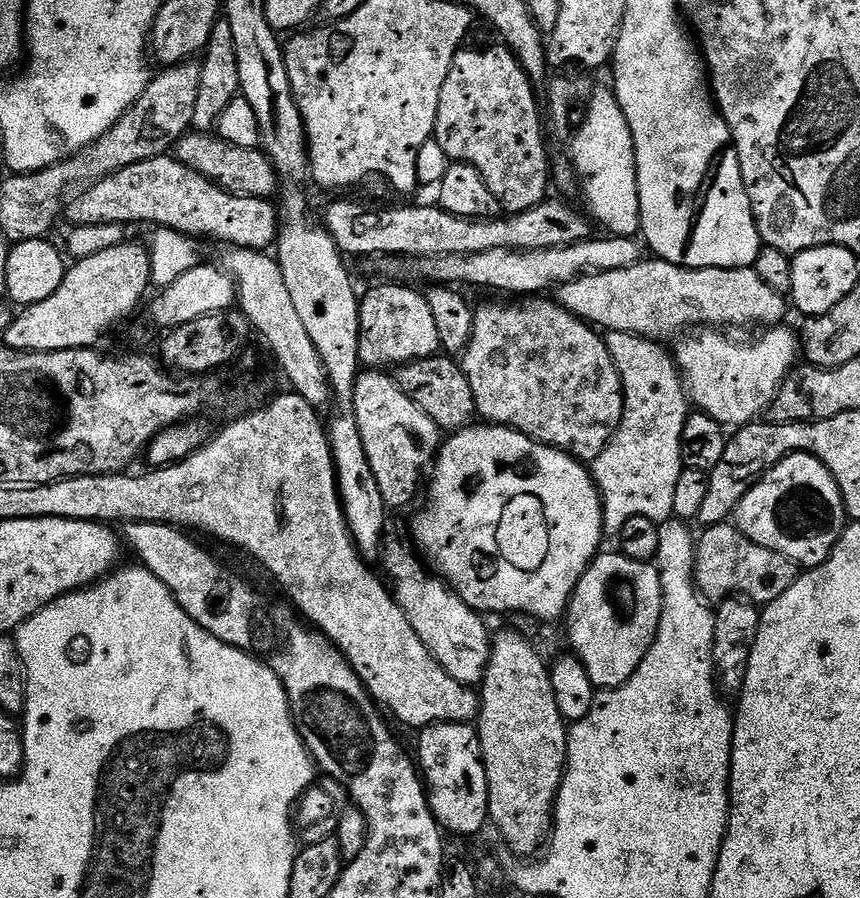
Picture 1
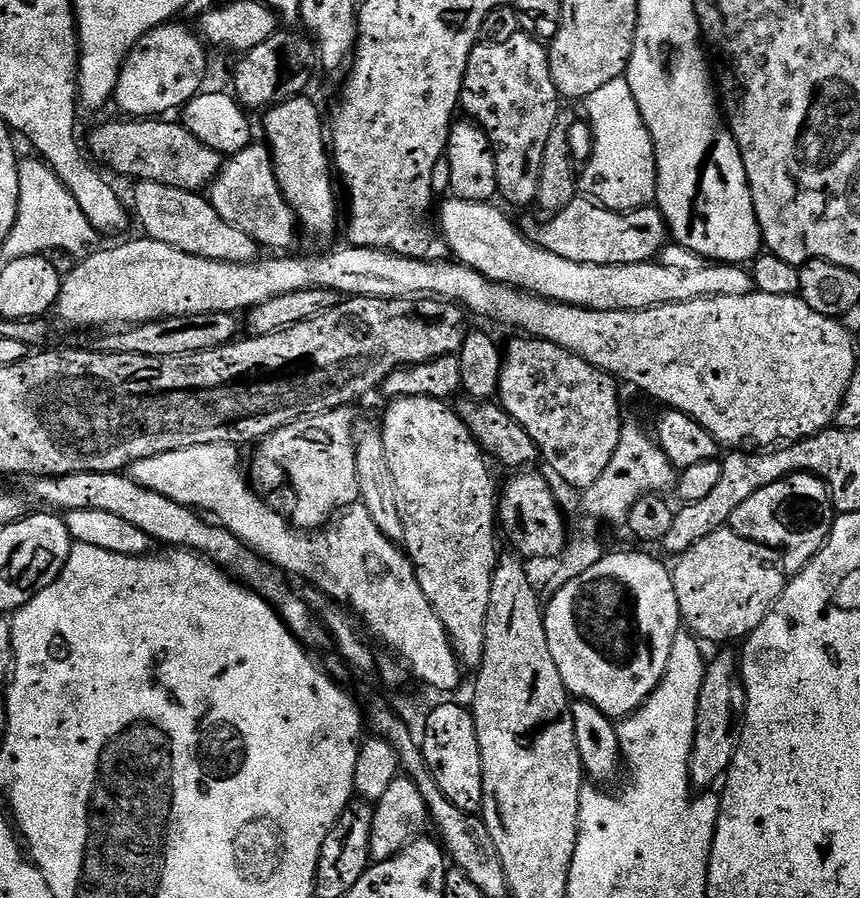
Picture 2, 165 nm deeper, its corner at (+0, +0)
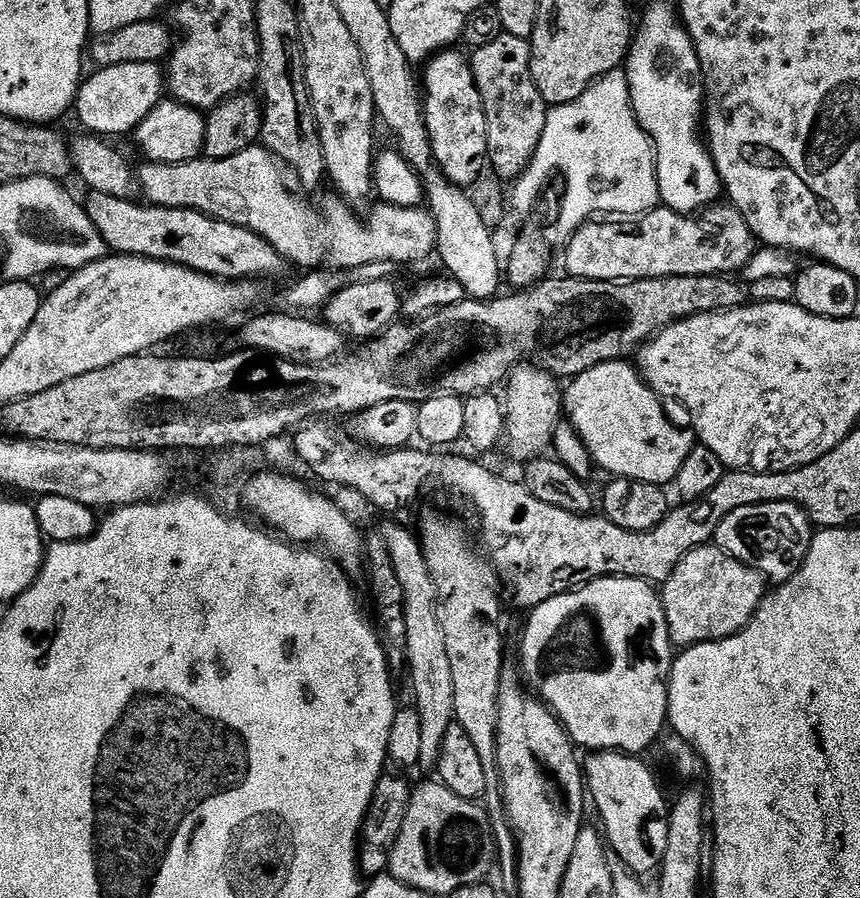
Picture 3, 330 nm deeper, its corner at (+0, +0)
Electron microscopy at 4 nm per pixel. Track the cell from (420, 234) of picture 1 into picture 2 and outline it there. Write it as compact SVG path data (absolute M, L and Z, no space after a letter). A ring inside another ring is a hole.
M575 198L546 220L534 235L535 243L550 254L558 254L558 258L566 258L566 262L604 267L647 264L657 259L666 244L664 217L652 206L636 208L633 212L612 212L587 198Z

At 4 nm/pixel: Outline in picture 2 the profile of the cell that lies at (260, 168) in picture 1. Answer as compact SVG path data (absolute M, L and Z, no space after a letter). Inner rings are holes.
M128 118L120 120L114 121L113 124L104 124L101 128L96 128L89 134L88 144L86 140L86 148L90 156L90 151L92 151L93 157L91 156L91 159L97 165L105 164L110 171L117 172L120 176L133 176L133 181L136 182L149 180L150 182L158 182L162 186L174 186L178 190L190 190L199 193L203 193L220 172L222 167L220 153L210 150L205 144L198 142L192 134L184 129L183 123L171 124L168 121L171 119L168 118Z

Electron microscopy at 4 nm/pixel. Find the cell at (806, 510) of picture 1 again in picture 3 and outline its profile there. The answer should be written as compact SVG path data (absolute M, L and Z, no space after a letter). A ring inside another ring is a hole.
M759 504L758 506L742 506L742 510L734 510L726 514L726 518L722 518L718 526L714 543L726 554L738 558L738 562L758 570L771 583L773 580L773 585L779 586L787 582L804 563L813 535L814 528L808 515L796 504Z

